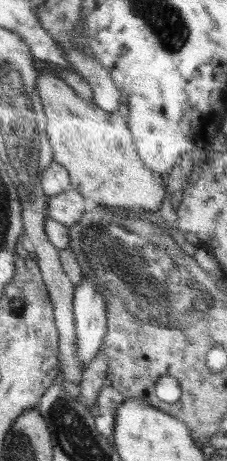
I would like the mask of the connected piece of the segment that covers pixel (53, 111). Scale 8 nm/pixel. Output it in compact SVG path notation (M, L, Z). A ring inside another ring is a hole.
M40 72L37 78L37 93L41 97L44 114L47 118L46 134L53 152L53 161L68 171L71 188L81 193L83 198L107 207L119 206L127 209L155 212L167 197L165 177L154 173L137 156L136 147L128 128L126 118L119 111L106 112L98 108L94 101L79 97L69 85L51 72Z

